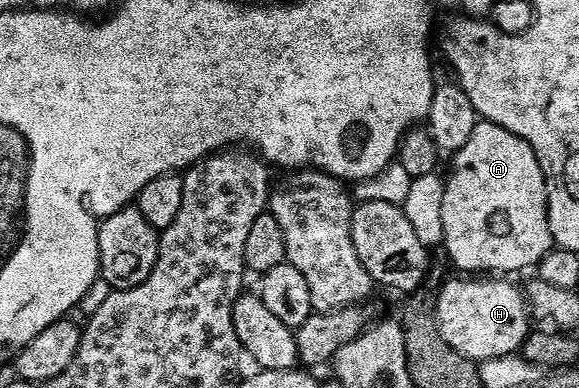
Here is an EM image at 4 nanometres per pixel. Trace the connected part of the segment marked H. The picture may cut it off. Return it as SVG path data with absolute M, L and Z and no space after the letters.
M505 278L461 279L465 280L449 280L435 292L437 325L443 342L474 362L514 355L531 325L531 313L524 291L508 284Z

